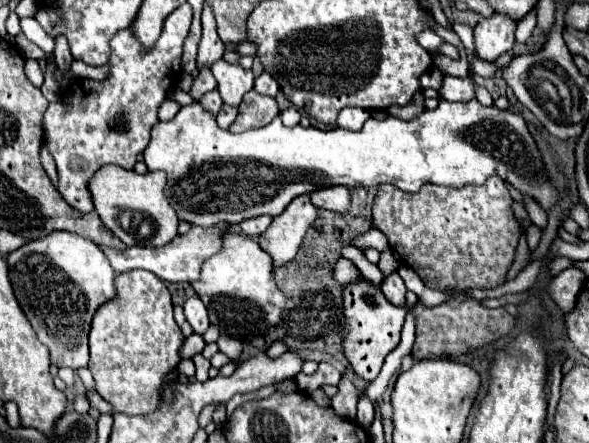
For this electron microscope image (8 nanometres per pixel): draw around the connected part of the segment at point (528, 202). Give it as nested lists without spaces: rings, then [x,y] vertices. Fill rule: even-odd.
[[[523,194],[524,205],[529,218],[533,224],[541,229],[545,229],[547,226],[547,212],[541,208],[541,206],[527,194]]]

